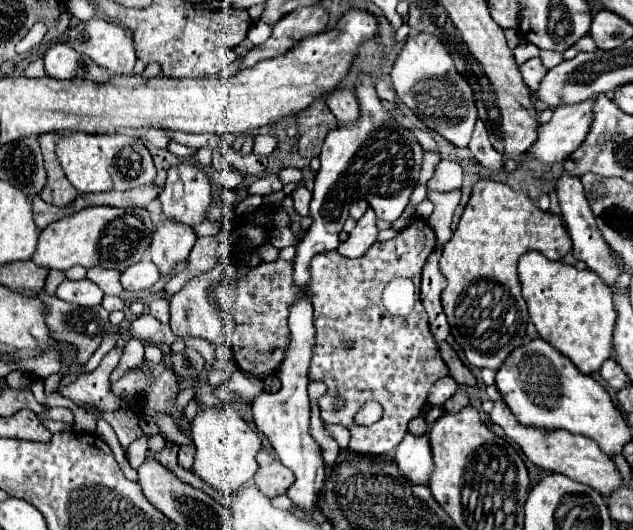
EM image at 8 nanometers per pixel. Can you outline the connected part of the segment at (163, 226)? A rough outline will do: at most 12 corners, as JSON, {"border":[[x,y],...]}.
{"border":[[162,219],[150,245],[166,277],[196,241],[188,225]]}

